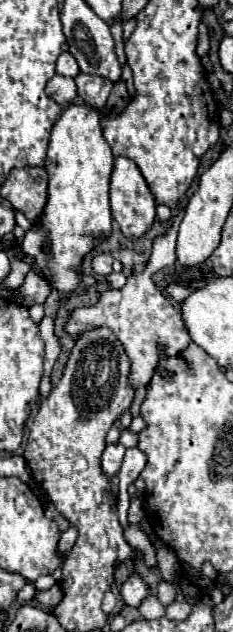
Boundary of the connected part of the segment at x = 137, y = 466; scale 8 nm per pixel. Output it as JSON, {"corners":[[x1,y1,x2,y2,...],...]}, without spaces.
{"corners":[[128,448,118,472,118,496,120,496,118,520,120,520,122,530,128,528,128,506,130,506,130,498,128,498,127,491,128,486,140,476,140,472,144,470,144,466,146,466,146,456,144,456,144,452,138,450,138,448]]}

